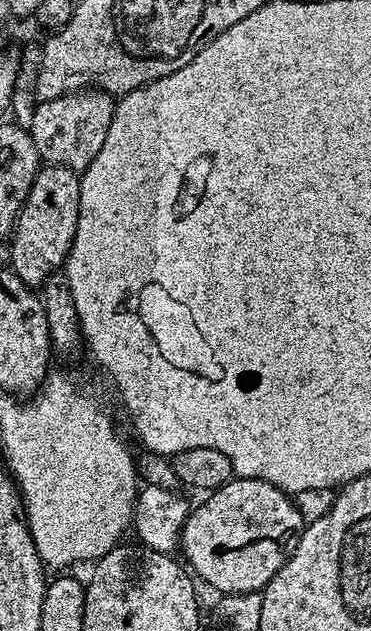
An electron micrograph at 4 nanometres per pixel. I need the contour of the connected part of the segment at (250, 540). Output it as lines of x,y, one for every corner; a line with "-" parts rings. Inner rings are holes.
234,477
205,499
208,500
198,504
189,513
188,520
180,531
180,547
184,550
183,558
187,566
201,584
209,583
214,590
221,591
221,596
245,595
251,591
263,592
274,573
278,573
278,569
282,569
282,565
286,565
286,561
294,553
306,526
303,513
292,504
295,503
293,496
261,479

